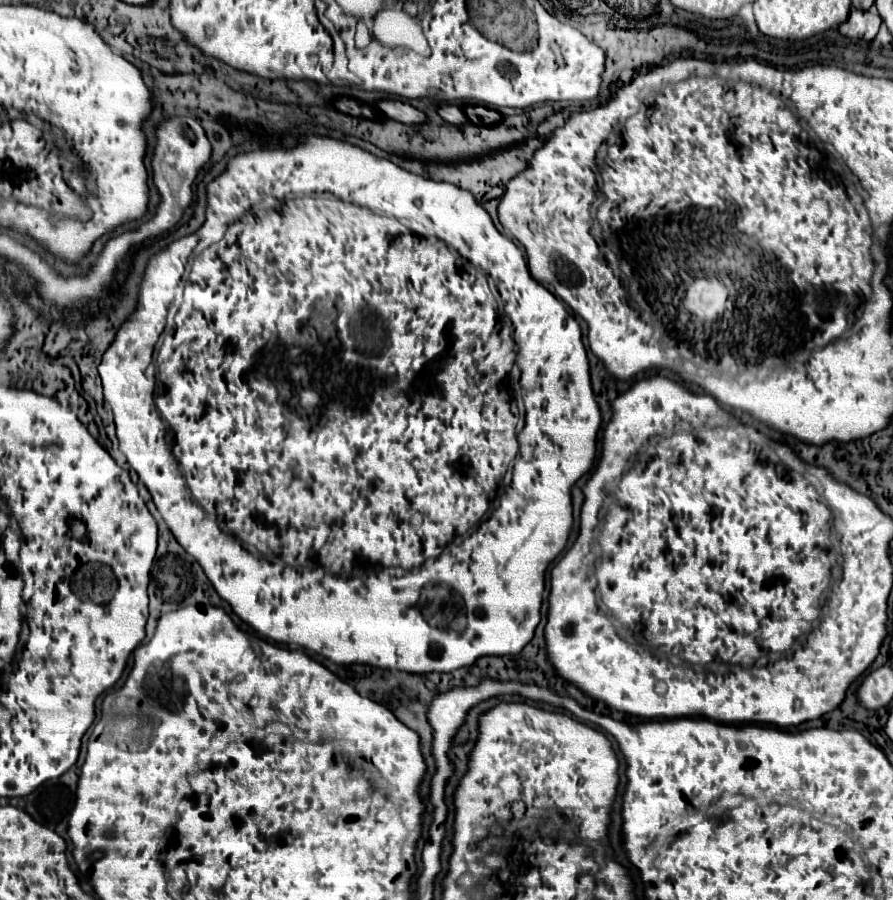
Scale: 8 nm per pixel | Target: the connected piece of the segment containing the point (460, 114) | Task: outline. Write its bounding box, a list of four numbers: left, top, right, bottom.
[438,105,468,125]

